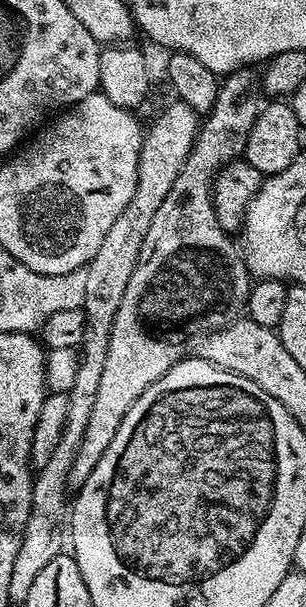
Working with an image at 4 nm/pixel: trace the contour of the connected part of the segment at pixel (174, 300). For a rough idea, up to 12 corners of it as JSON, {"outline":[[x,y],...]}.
{"outline":[[220,82],[113,317],[68,488],[153,381],[244,314],[253,279],[217,172],[261,110]]}

